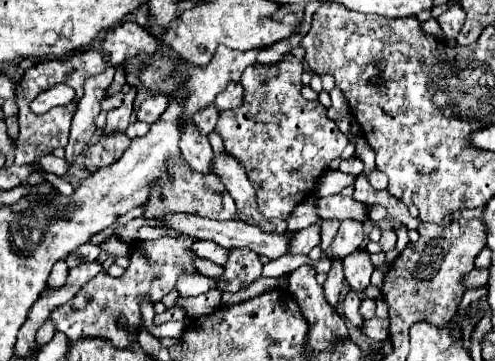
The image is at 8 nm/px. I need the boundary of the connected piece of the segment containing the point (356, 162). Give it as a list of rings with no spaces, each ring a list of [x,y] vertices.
[[[354,155],[352,159],[348,159],[348,161],[342,161],[340,163],[340,171],[344,171],[344,173],[350,173],[350,175],[358,175],[360,171],[362,171],[362,167],[364,167],[364,163]]]

